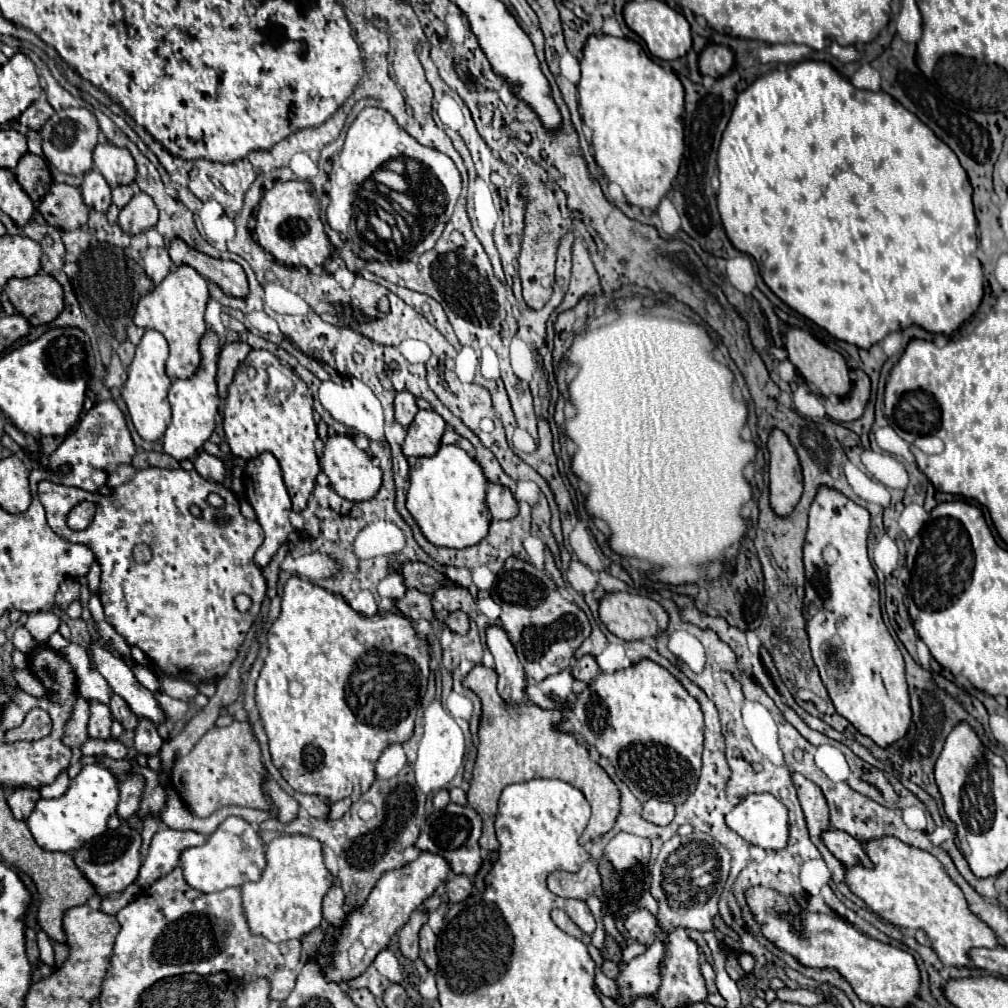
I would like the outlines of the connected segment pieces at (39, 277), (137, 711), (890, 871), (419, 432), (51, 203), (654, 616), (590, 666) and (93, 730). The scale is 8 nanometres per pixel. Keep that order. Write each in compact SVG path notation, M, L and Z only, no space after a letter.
M35 274L29 280L9 280L5 294L15 312L21 314L31 326L49 324L61 314L63 290L49 274Z
M99 644L91 646L93 650L93 666L107 680L111 690L119 694L137 718L147 718L155 726L161 726L167 720L167 714L159 708L155 694L137 682L131 668L113 652L101 648Z
M893 836L873 838L863 844L873 868L863 864L845 868L845 884L877 916L903 930L923 930L943 964L963 968L969 964L967 952L973 946L999 946L993 930L969 912L961 888L951 882L941 862L919 848L911 848Z
M419 410L407 430L403 454L407 458L433 456L441 444L445 420L435 410Z
M53 184L49 194L41 200L39 212L49 226L71 232L87 222L89 208L85 208L77 188L69 184Z
M609 592L599 598L599 618L621 640L655 638L669 620L657 602L629 592Z
M583 656L581 660L575 662L575 666L571 666L571 674L573 674L575 680L591 682L599 674L599 668L597 668L595 658L593 656Z
M89 702L89 706L91 706L91 718L89 718L89 726L87 726L87 736L99 738L99 740L109 740L109 728L111 728L109 708L99 702Z

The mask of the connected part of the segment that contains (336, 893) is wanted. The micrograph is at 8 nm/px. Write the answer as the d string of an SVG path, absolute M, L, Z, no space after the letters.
M335 880L329 888L329 892L323 898L323 916L327 922L331 924L341 924L345 920L345 912L343 912L343 890L339 886L339 882Z

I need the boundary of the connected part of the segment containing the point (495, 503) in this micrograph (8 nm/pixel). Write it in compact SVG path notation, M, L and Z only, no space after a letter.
M487 484L487 508L495 520L509 520L517 516L517 500L499 484Z

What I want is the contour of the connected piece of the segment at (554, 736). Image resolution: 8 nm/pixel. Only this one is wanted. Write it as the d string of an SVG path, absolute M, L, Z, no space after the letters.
M481 664L473 666L473 670L465 676L463 686L475 692L481 700L481 720L479 720L479 746L477 760L473 766L473 780L467 792L467 802L471 808L479 812L483 818L483 834L479 846L483 850L497 850L497 838L493 830L493 820L497 814L499 794L509 784L529 782L533 778L555 778L571 784L581 790L591 806L591 820L579 838L583 846L595 838L607 834L619 812L619 790L611 782L611 778L603 772L601 766L589 760L587 748L583 748L575 736L561 734L555 730L555 724L561 720L561 712L541 710L535 704L511 706L505 704L497 694L497 674Z

